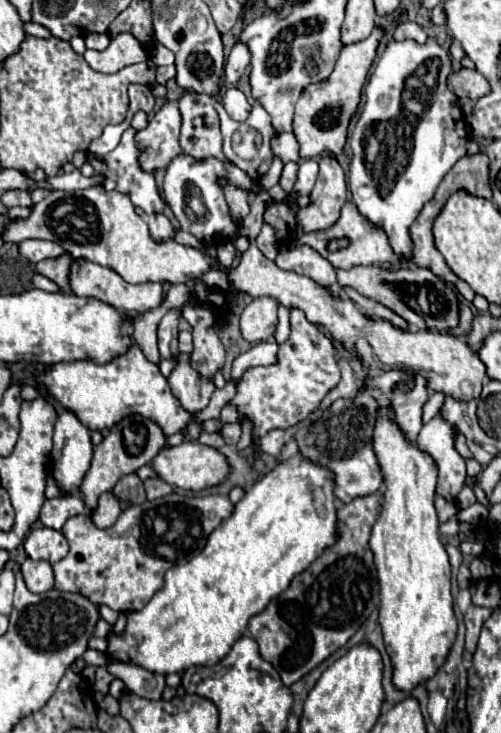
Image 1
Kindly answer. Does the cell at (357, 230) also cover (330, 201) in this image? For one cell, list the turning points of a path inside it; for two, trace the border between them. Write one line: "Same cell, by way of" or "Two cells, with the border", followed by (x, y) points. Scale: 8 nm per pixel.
Two cells, with the border (307, 233), (326, 231), (333, 227), (341, 216), (343, 205), (350, 200)

